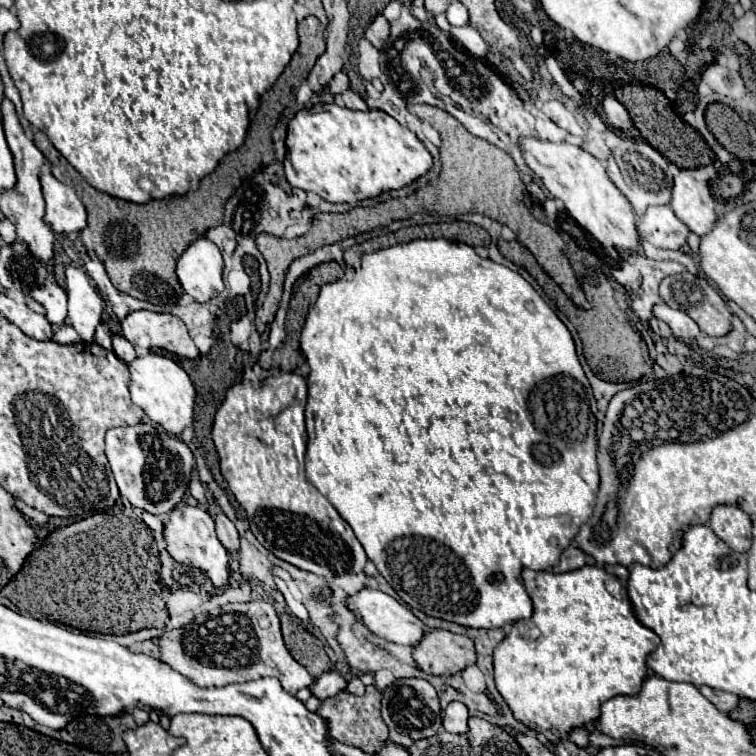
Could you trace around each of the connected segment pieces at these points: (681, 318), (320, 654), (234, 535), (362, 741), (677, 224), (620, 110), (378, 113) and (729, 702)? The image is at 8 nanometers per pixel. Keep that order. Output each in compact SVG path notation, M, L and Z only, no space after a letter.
M668 304L654 306L654 316L660 318L660 320L664 320L670 326L672 334L678 340L682 340L682 342L692 342L692 340L696 340L702 334L702 330L698 328L698 324L686 312L674 310Z
M280 614L280 624L282 624L282 634L284 642L290 650L290 654L314 676L318 678L320 674L328 672L332 668L328 654L324 652L322 640L318 640L314 634L310 634L296 616L292 614Z
M220 512L218 516L216 516L216 534L218 534L218 538L220 538L220 542L224 544L224 548L228 550L228 552L234 552L234 550L238 550L238 530L236 530L236 526L234 526L234 522L224 514L224 512Z
M366 686L366 692L362 696L354 696L348 690L342 690L336 696L324 700L318 708L318 714L326 720L326 728L332 738L336 738L338 742L362 748L368 754L374 754L388 738L388 728L380 714L380 700L382 700L382 694L378 692L376 686Z
M650 206L646 214L638 220L638 232L640 238L648 240L650 244L658 248L668 250L680 250L686 246L690 230L680 222L674 214L674 210L666 206Z
M608 96L604 100L604 114L608 116L608 124L618 130L628 130L632 126L628 110L614 96Z
M314 106L310 110L303 109L290 120L288 124L288 138L286 138L286 160L284 160L284 174L286 174L286 180L290 182L290 186L294 188L300 188L300 190L306 190L306 192L316 192L318 196L322 196L324 200L328 200L331 203L355 203L359 200L372 198L378 196L380 192L388 192L388 190L398 190L410 182L414 182L416 178L424 176L430 166L432 166L432 154L426 150L426 146L404 126L400 126L392 116L388 116L386 112L382 110L368 110L368 112L358 112L358 110L350 110L350 108L336 106Z
M702 686L700 692L722 712L730 712L736 708L738 704L738 696L736 694L730 694L730 692L722 692L722 690L716 690L716 688L710 688L710 686Z

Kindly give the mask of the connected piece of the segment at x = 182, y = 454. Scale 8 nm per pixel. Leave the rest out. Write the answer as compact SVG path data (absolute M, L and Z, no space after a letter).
M152 422L110 428L106 432L106 456L120 488L120 496L150 514L166 514L178 506L194 470L190 448L180 438L170 436L162 426Z

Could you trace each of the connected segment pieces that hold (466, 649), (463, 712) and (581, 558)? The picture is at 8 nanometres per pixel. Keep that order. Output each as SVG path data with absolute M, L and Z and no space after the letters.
M430 630L418 646L412 648L418 666L434 676L446 672L458 674L466 666L476 664L476 648L468 636L448 630Z
M450 702L444 710L444 728L452 734L468 732L468 708L462 702Z
M570 544L564 552L562 552L562 556L560 556L560 562L552 568L554 572L568 572L568 570L576 570L576 568L582 568L586 564L586 554L578 548L578 546L574 546L574 544Z

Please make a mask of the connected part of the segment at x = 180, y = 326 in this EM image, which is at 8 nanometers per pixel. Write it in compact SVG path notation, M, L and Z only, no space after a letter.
M134 310L122 320L122 336L134 346L162 348L182 358L198 358L186 324L174 314Z

